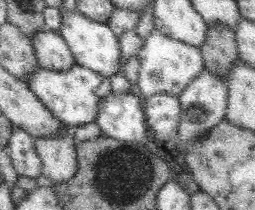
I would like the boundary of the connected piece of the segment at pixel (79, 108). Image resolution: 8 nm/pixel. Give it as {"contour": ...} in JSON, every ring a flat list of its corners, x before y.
{"contour":[[78,63,68,71,54,71,40,66,29,75,27,83,54,116,73,128,83,123,94,123,100,113,102,99,112,93,110,76]]}

